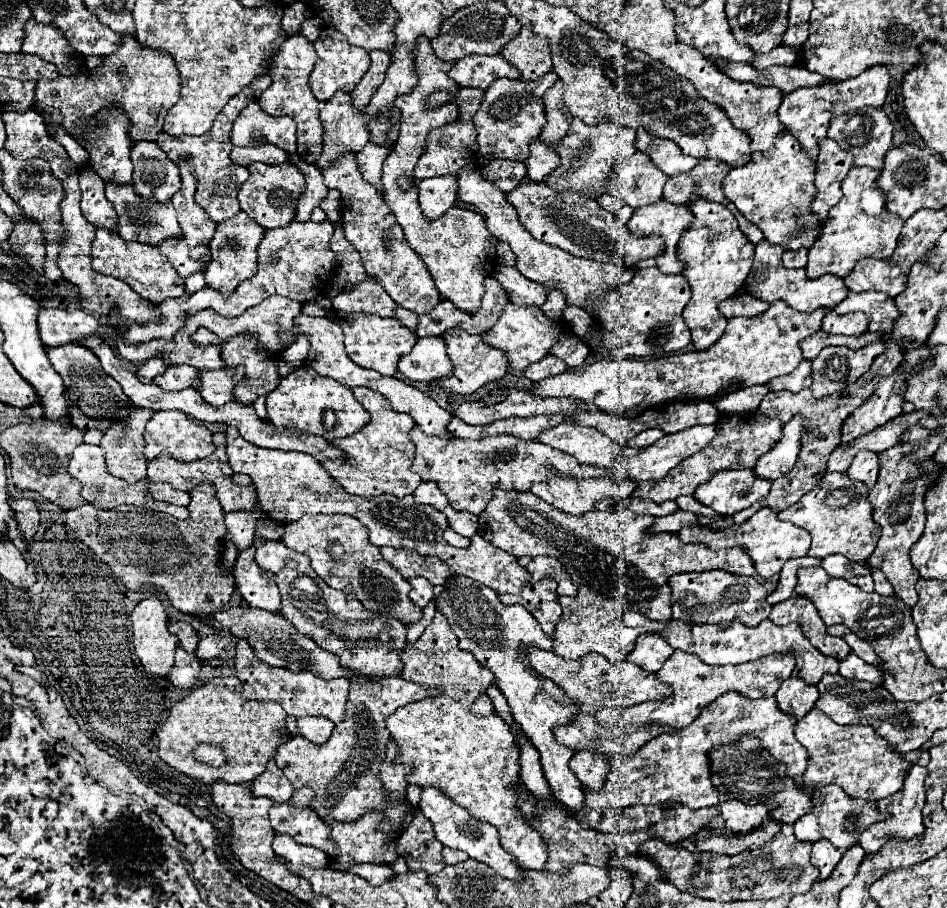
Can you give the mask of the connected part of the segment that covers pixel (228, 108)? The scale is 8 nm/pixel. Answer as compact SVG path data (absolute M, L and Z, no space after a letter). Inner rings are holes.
M268 74L261 75L254 79L249 86L245 86L237 96L233 96L233 100L229 100L229 104L225 104L225 108L217 114L217 120L213 122L211 130L205 136L181 136L181 138L173 138L167 134L161 134L159 138L163 138L161 148L167 152L167 156L171 158L179 158L181 154L187 154L189 164L195 170L195 178L197 178L197 192L195 192L195 202L209 214L209 218L213 222L221 222L221 220L229 220L233 218L237 212L241 212L239 208L239 200L237 200L237 192L241 188L241 184L245 182L245 178L249 178L249 172L245 166L233 164L233 160L229 158L229 152L233 148L233 144L229 144L229 134L231 134L231 124L235 122L235 118L239 116L239 112L253 100L257 100L259 96L271 85L271 77Z

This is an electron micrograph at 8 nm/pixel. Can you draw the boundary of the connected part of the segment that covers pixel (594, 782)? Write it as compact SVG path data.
M577 752L571 762L569 762L571 772L581 780L583 786L587 788L601 788L605 782L605 776L609 772L609 762L605 756L595 754L595 752Z

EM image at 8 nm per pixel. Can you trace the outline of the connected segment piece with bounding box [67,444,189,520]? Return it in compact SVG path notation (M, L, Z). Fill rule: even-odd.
M79 444L73 452L73 458L67 466L67 472L81 482L81 496L85 498L85 502L89 502L95 508L101 510L113 510L121 504L129 504L129 506L139 506L139 508L147 508L147 510L161 510L167 512L179 520L187 520L189 518L189 510L183 506L173 506L173 504L165 504L165 502L157 502L147 494L147 484L139 482L139 484L127 484L121 478L115 478L107 472L105 468L105 452L101 450L101 446L91 446L91 444Z

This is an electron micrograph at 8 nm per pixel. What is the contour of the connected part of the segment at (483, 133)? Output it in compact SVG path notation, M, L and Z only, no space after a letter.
M547 72L545 76L539 76L537 80L507 80L499 78L495 80L485 100L481 102L481 108L473 116L473 124L477 130L477 144L479 152L487 160L507 158L523 162L529 156L529 144L533 138L541 134L541 128L545 124L545 110L543 110L543 94L547 88L551 88L557 82L555 72Z

